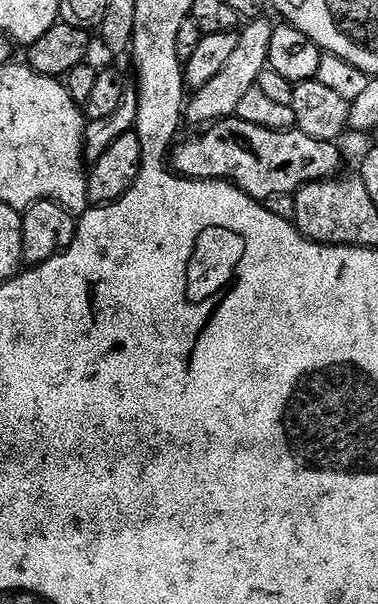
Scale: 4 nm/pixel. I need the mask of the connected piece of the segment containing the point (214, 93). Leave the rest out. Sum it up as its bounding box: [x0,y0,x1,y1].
[184,17,275,125]

